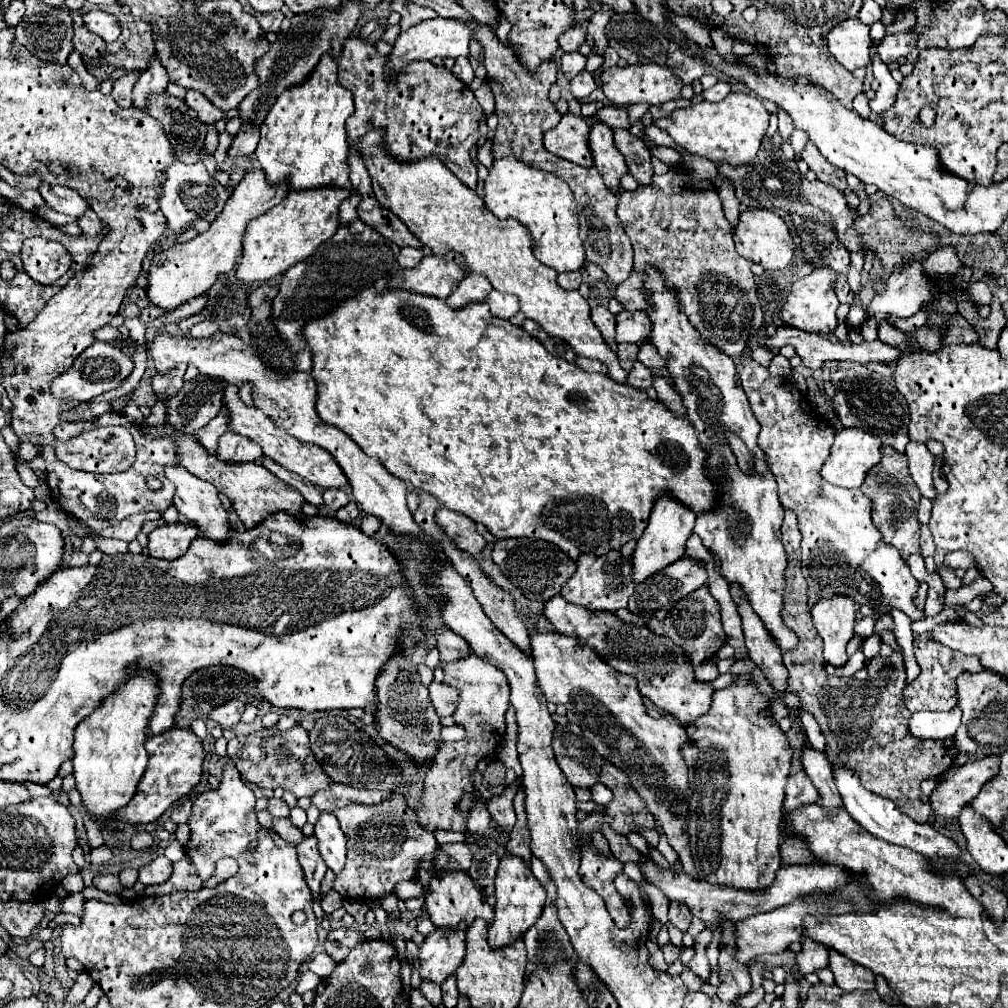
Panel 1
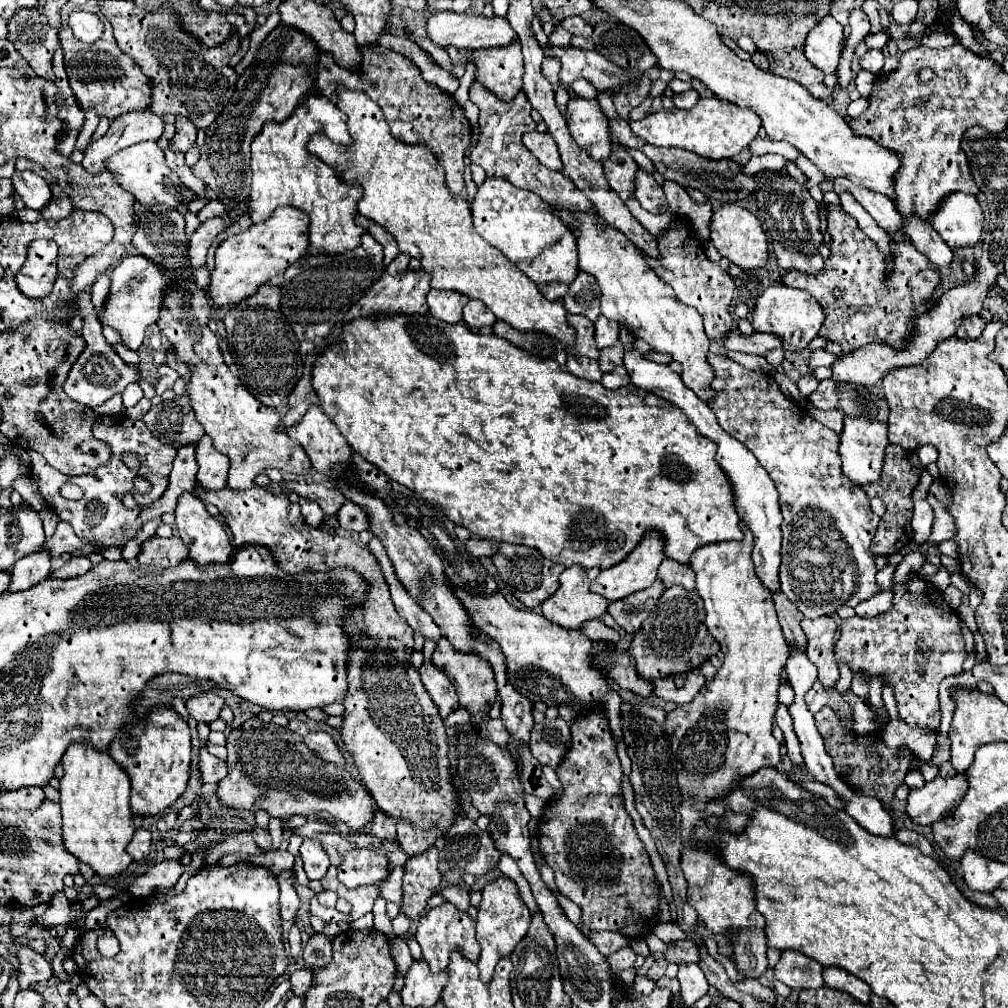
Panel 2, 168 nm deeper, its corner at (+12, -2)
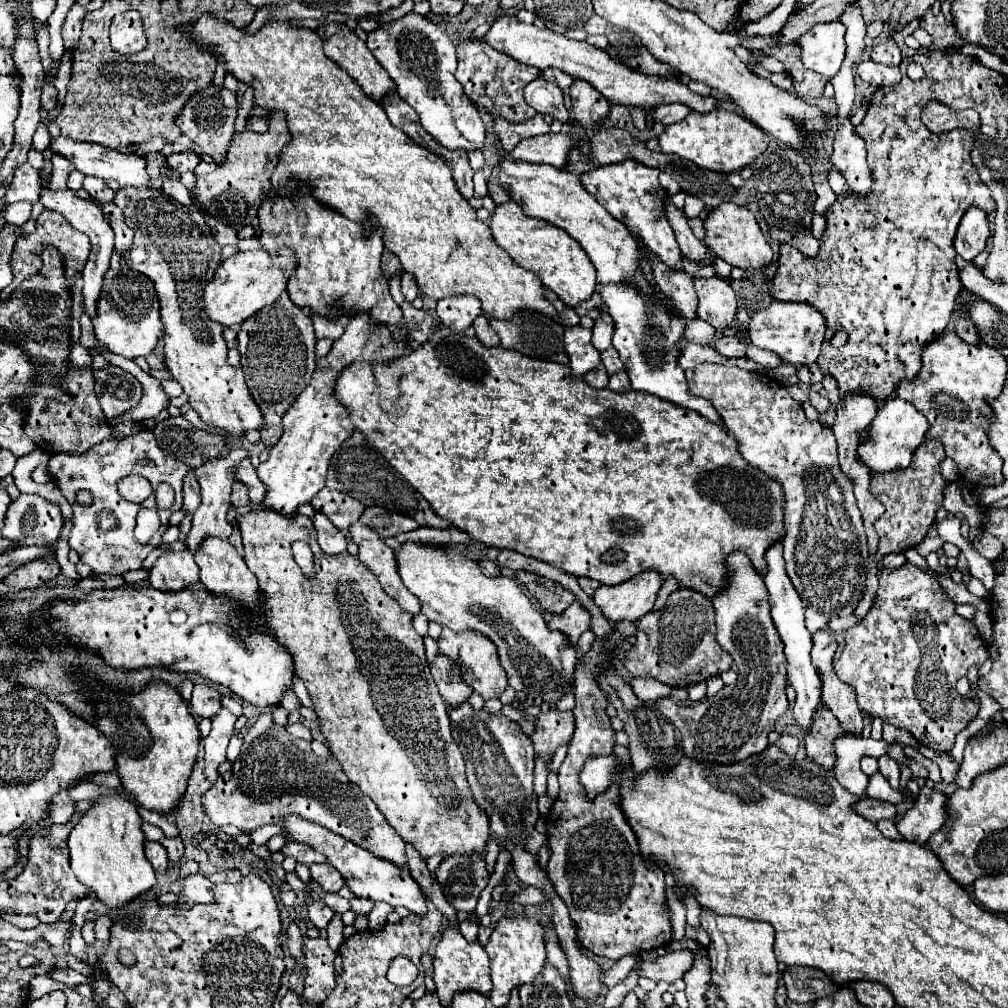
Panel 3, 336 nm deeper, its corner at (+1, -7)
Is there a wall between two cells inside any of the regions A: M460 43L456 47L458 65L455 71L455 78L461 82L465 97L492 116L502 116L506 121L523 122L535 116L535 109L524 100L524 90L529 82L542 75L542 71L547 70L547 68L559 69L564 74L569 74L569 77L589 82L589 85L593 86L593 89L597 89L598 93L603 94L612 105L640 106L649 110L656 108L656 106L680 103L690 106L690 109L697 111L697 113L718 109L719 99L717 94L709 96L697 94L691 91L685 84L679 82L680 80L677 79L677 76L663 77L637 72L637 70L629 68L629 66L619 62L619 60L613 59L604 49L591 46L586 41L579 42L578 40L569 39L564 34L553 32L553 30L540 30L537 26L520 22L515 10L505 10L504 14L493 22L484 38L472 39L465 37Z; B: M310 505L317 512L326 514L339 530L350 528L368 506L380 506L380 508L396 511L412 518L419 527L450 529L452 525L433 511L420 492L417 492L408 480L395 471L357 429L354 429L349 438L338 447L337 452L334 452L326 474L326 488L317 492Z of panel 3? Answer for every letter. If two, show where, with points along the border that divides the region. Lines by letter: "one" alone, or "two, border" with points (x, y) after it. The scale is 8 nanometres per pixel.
A: two, border (481, 39), (495, 49), (506, 53), (522, 63), (534, 65), (541, 71)
B: two, border (326, 487), (343, 491), (358, 499), (365, 506)

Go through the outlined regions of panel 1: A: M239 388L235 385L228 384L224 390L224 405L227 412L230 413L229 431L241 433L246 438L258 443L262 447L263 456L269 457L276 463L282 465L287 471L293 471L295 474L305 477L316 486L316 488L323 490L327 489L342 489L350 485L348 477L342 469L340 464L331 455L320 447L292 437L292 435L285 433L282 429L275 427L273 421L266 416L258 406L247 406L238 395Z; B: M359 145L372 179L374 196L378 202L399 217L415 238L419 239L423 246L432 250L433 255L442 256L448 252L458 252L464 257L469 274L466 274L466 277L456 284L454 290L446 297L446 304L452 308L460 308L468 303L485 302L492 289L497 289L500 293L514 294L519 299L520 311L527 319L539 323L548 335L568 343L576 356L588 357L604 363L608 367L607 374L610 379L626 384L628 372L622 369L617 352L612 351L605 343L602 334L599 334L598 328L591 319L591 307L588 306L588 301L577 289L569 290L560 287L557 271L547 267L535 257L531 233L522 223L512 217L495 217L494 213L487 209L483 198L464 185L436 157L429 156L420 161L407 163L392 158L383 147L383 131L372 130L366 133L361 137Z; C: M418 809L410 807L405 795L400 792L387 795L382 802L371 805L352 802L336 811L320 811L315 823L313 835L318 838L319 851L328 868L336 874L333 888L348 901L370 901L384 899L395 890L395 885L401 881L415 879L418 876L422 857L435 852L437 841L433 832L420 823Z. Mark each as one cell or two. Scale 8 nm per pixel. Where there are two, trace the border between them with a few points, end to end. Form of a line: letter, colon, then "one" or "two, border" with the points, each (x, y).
A: one
B: two, border (469, 273), (482, 273), (489, 280), (493, 288)
C: two, border (334, 812), (334, 816), (346, 839), (345, 861), (337, 874)

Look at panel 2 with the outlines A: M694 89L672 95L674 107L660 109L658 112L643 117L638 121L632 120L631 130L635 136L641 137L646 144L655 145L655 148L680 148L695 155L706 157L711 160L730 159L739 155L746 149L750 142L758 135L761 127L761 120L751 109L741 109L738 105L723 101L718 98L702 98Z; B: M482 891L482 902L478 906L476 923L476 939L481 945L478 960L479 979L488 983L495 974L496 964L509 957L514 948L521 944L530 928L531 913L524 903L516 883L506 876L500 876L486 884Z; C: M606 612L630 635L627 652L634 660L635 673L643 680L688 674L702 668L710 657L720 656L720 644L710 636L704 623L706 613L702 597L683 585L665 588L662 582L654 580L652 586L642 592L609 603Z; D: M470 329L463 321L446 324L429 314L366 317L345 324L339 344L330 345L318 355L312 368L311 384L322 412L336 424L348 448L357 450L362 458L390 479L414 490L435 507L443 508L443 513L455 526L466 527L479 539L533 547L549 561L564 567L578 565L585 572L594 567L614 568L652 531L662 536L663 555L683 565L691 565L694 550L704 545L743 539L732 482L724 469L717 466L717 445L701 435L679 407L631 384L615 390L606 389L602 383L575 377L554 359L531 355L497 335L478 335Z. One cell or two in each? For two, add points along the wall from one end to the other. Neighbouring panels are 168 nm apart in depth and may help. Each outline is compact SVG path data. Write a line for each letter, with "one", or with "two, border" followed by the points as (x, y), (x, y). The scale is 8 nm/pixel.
A: two, border (700, 99), (689, 108), (673, 107)
B: one
C: two, border (665, 588), (641, 622), (641, 625), (630, 635)
D: one

